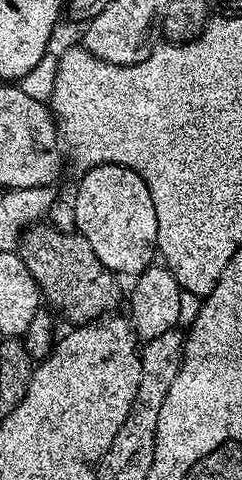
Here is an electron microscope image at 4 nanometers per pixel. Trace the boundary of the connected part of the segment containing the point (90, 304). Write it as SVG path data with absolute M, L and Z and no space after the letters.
M35 222L22 233L16 251L21 256L24 266L28 266L28 274L32 274L32 278L38 283L43 299L45 301L47 299L50 305L70 321L68 323L71 325L91 323L117 309L115 307L120 300L120 288L115 273L104 267L100 258L96 257L96 252L89 245L88 240L77 232L72 230L62 232L49 223Z

